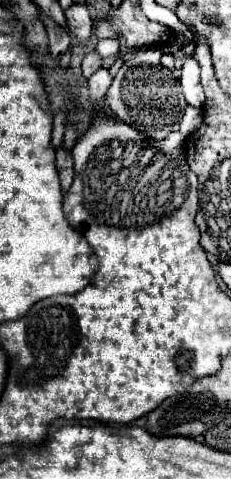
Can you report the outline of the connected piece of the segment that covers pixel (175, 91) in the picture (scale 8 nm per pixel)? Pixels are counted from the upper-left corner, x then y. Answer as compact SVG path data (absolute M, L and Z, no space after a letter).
M140 48L138 54L132 60L124 62L124 66L118 70L106 94L106 104L110 106L114 116L148 134L150 138L164 138L168 132L178 130L180 116L183 116L186 108L178 78L160 64L160 58L160 48Z

